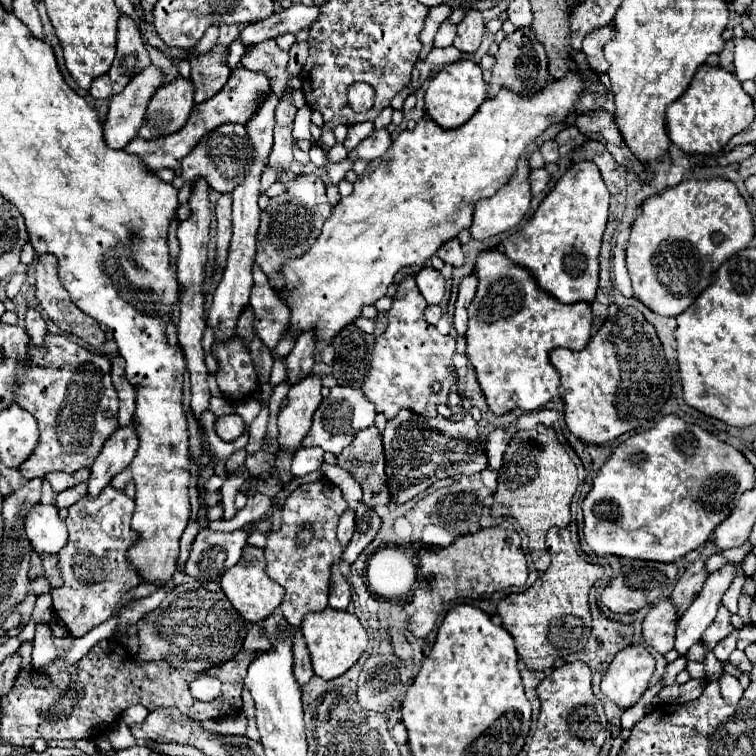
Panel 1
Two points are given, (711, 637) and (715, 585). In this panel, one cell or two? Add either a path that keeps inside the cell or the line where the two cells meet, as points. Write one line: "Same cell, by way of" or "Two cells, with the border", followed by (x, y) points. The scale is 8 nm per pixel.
Two cells, with the border (703, 639), (705, 631), (716, 619), (721, 606)

